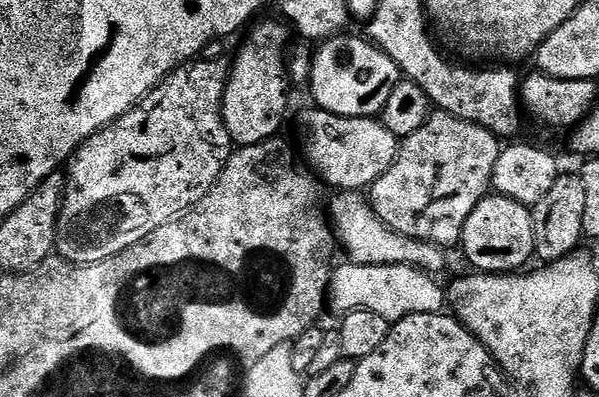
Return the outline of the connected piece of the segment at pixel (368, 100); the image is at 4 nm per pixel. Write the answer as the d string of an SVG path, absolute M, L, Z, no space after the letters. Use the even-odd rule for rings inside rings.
M343 32L333 38L325 39L317 47L312 61L314 68L310 73L308 90L314 93L314 98L321 109L332 112L336 116L352 116L353 118L372 118L381 115L384 104L388 104L388 96L396 88L400 80L398 65L389 58L378 46L370 41L369 37L357 38L351 32Z

